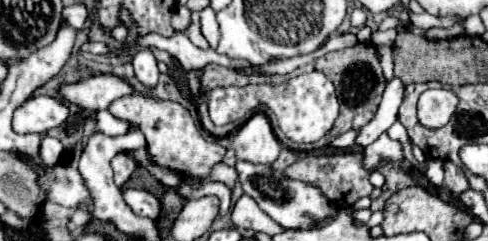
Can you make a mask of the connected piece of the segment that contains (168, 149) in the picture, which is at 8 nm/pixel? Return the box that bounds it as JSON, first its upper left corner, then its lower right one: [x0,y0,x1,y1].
[109,94,225,176]

